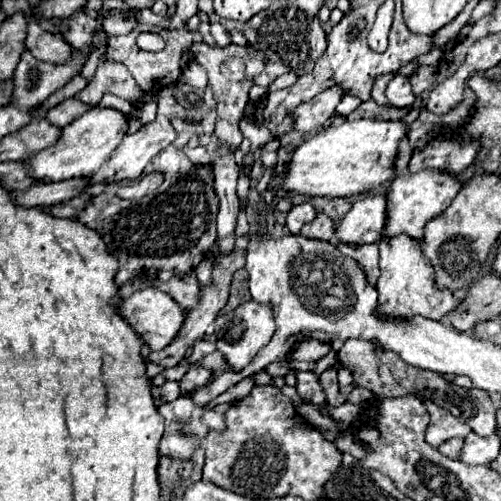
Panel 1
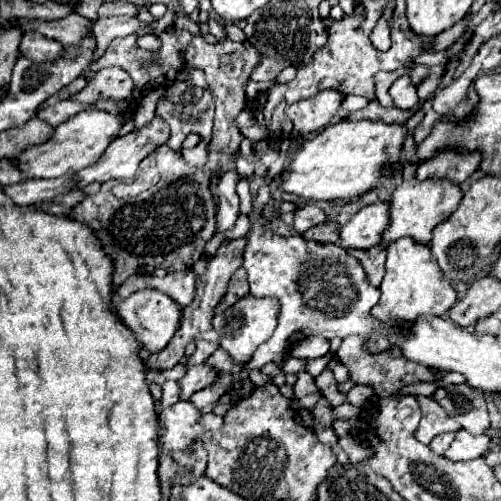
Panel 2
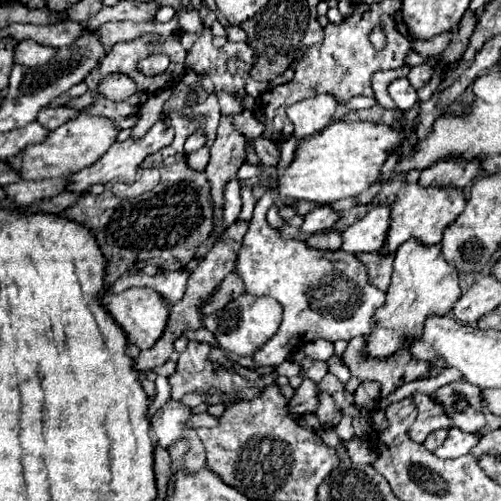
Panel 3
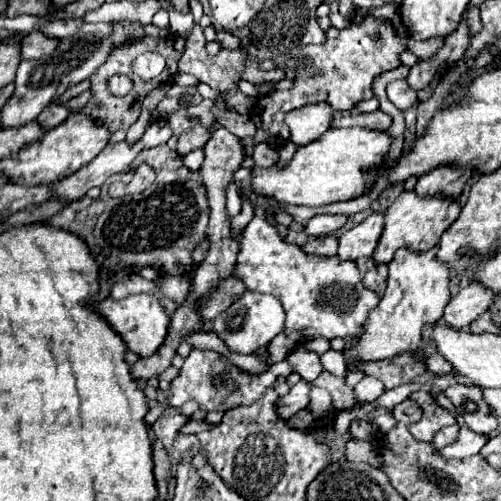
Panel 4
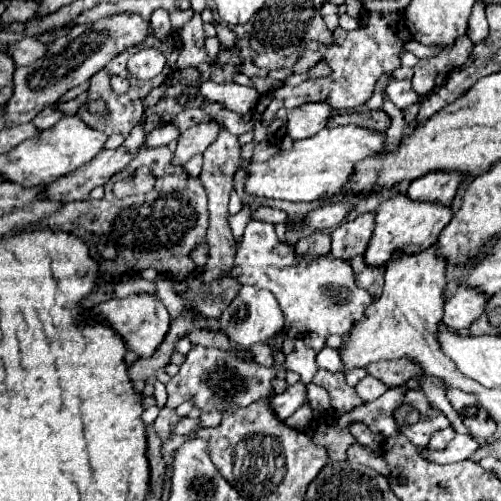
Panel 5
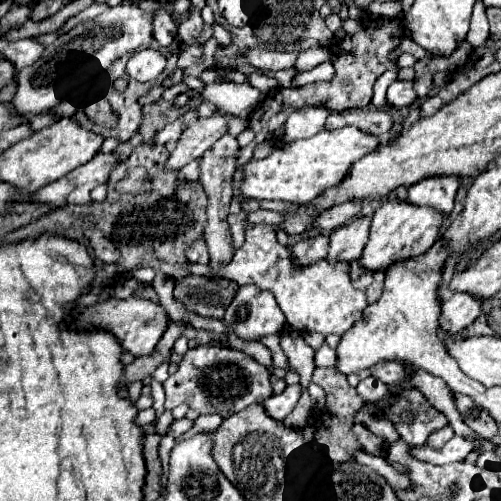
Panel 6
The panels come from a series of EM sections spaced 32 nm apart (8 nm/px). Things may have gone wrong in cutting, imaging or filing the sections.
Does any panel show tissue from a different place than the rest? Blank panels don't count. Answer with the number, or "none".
none

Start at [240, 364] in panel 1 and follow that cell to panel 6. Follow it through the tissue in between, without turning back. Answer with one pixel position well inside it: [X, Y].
[254, 313]

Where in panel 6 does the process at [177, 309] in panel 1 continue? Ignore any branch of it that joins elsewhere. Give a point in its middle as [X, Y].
[139, 324]

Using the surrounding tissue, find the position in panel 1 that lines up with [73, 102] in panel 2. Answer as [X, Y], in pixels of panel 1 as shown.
[76, 103]

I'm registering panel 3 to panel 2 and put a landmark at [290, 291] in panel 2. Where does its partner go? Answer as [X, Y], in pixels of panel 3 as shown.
[292, 295]

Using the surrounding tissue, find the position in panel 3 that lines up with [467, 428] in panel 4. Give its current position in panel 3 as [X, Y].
[457, 428]

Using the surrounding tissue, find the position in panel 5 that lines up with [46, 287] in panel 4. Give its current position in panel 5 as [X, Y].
[49, 287]

